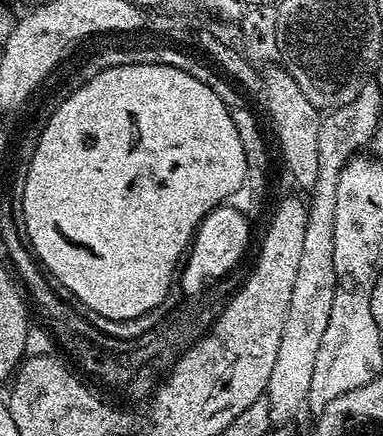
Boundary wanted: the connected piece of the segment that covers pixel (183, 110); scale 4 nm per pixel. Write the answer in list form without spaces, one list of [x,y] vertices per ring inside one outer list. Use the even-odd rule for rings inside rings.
[[[117,66],[100,71],[95,79],[84,83],[74,94],[64,98],[41,125],[41,129],[42,135],[30,161],[22,199],[28,246],[34,258],[66,294],[74,293],[90,314],[107,319],[135,319],[151,311],[151,307],[159,307],[159,303],[170,296],[169,284],[172,281],[174,284],[179,262],[186,256],[201,221],[217,206],[224,206],[244,181],[244,149],[236,125],[232,122],[231,110],[223,103],[223,99],[219,99],[219,95],[215,95],[215,91],[211,91],[211,87],[206,87],[204,83],[199,83],[199,79],[192,78],[176,67]]]

